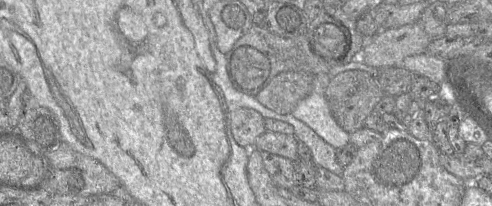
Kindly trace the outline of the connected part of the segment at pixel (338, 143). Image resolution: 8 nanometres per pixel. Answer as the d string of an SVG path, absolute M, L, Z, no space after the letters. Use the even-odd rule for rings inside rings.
M328 73L314 76L311 92L300 100L291 115L311 128L325 142L340 149L350 142L350 134L333 118L325 90L330 82Z

